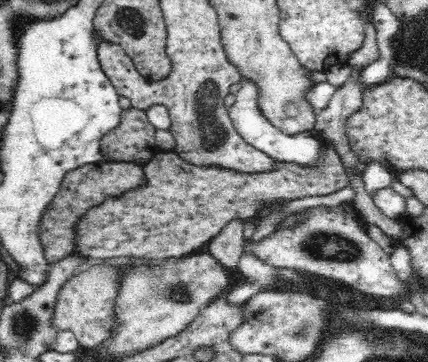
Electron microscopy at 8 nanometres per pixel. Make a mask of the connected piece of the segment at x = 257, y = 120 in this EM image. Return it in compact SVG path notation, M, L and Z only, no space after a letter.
M243 77L239 82L241 87L235 93L236 99L233 105L228 109L228 115L235 130L241 135L241 138L255 147L257 150L267 154L273 160L299 163L303 167L312 167L320 157L321 137L316 133L299 134L289 136L283 134L278 128L275 128L265 115L259 109L257 100L259 100L259 87L255 81Z

